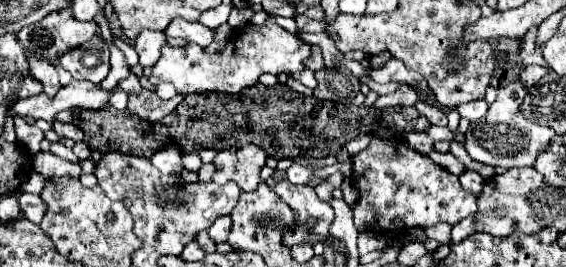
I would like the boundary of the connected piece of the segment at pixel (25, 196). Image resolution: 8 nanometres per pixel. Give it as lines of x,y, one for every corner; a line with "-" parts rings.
23,192
23,194
19,196
19,206
21,206
21,210
25,212
27,220
31,220
33,224
41,224
43,216
45,216
45,212
47,212
47,206
45,206
45,202
41,200
39,194

